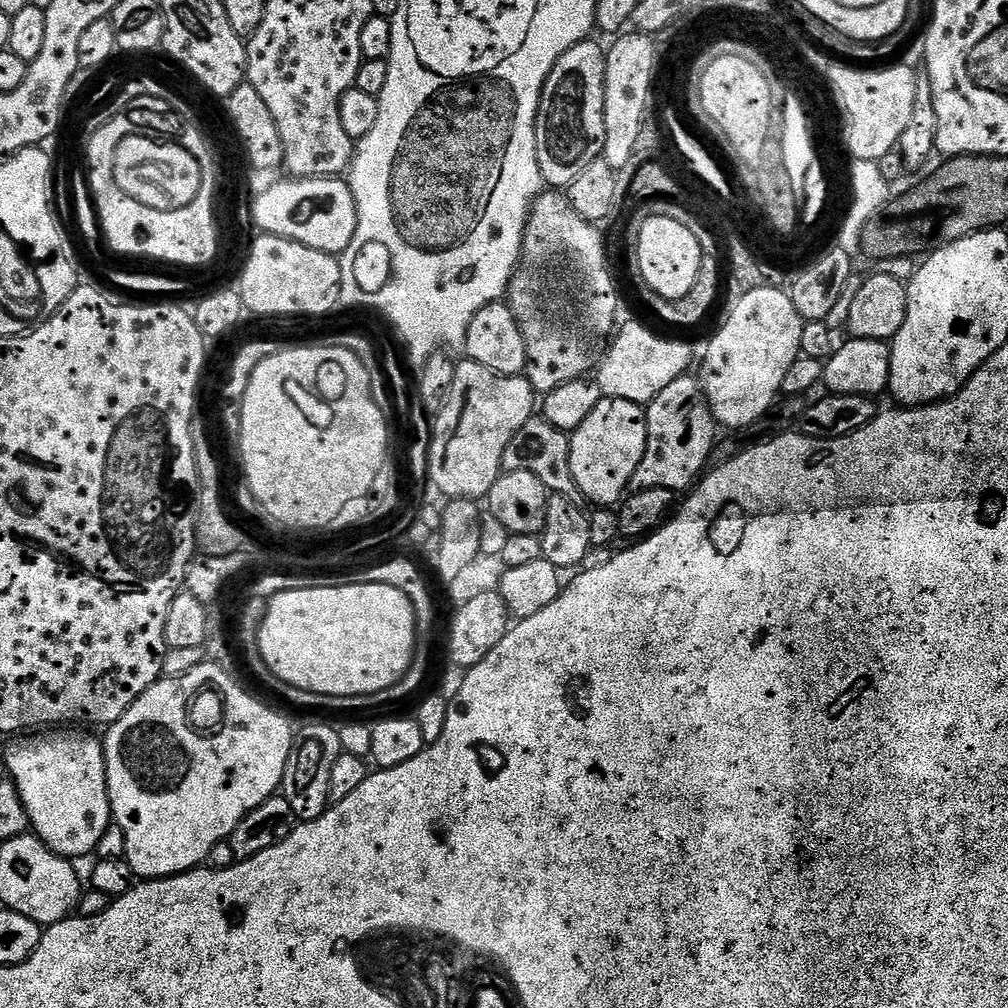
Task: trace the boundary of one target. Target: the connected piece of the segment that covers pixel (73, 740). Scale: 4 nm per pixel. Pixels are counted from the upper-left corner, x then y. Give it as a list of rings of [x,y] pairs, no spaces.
[[[40,730],[35,734],[20,734],[8,744],[4,752],[7,775],[15,784],[24,803],[31,831],[40,837],[42,843],[65,858],[77,858],[95,853],[102,834],[113,823],[112,807],[108,797],[108,779],[104,746],[99,739],[87,736],[84,730]]]

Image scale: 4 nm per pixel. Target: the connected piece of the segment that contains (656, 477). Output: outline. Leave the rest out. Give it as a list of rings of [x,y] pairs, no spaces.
[[[685,374],[670,382],[670,386],[666,386],[666,390],[647,405],[646,415],[646,450],[642,454],[642,462],[638,462],[638,470],[634,470],[632,475],[631,491],[668,488],[674,494],[680,494],[683,488],[691,489],[709,467],[708,459],[718,439],[718,425],[699,379]]]

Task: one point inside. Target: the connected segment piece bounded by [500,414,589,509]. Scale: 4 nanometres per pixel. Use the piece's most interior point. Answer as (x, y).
(541, 449)

